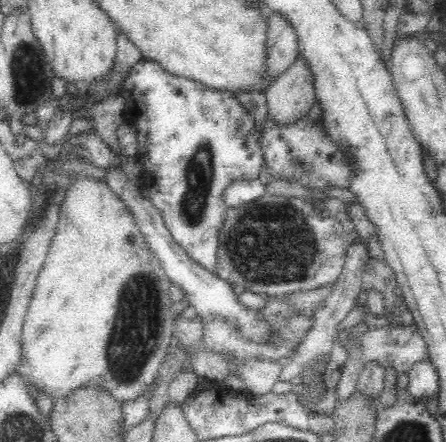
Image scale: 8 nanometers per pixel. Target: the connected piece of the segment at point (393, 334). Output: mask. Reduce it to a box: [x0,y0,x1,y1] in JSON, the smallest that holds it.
[364,326,428,372]

